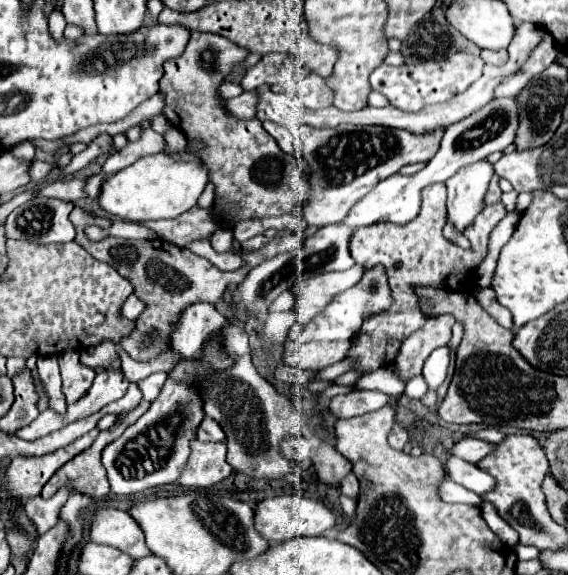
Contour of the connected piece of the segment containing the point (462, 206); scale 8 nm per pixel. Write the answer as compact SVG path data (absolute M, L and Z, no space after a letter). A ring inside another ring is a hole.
M478 161L462 167L450 181L446 181L448 189L448 215L446 221L456 227L458 233L464 233L476 219L476 215L484 209L484 195L488 183L494 175L494 167L488 161Z

